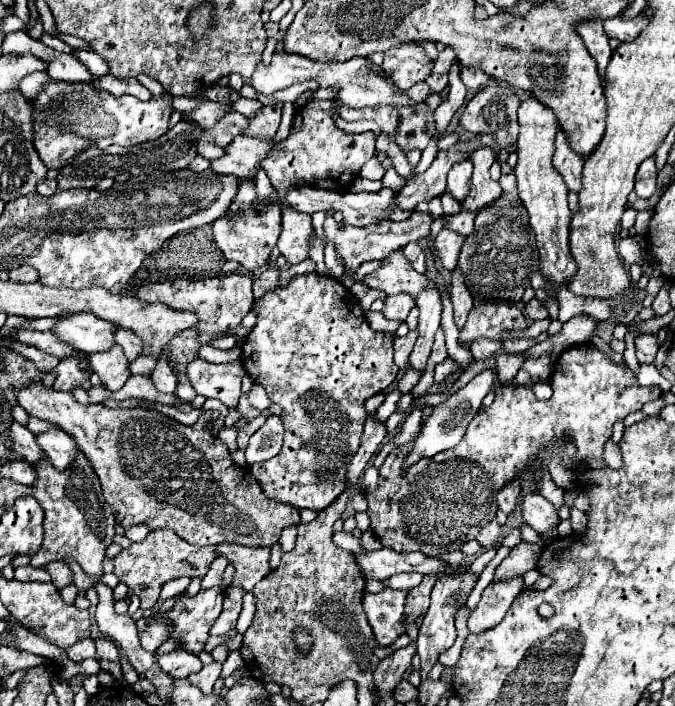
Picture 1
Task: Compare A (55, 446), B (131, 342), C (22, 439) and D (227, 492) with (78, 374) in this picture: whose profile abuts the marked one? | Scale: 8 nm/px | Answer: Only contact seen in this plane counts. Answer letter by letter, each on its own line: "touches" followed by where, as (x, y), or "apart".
A: apart
B: apart
C: apart
D: touches (61, 391)

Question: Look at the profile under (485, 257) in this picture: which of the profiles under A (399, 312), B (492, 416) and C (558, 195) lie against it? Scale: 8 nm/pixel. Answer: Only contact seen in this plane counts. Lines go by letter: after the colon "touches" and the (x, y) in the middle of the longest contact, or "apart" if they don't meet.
A: apart
B: apart
C: touches (528, 220)

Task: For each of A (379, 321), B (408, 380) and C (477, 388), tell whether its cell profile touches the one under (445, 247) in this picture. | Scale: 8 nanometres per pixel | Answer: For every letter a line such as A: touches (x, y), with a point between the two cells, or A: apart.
A: apart
B: apart
C: apart

